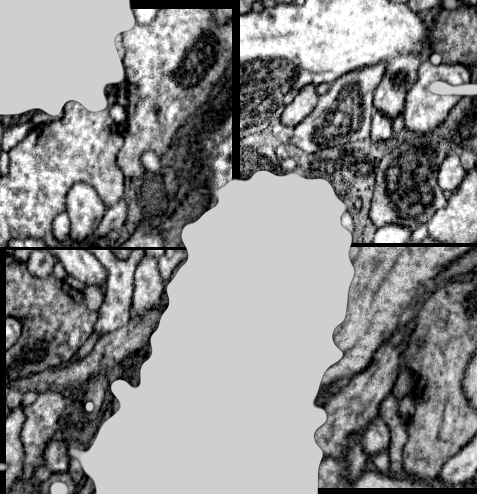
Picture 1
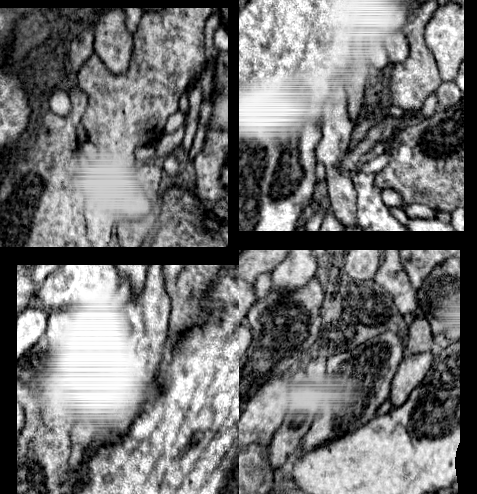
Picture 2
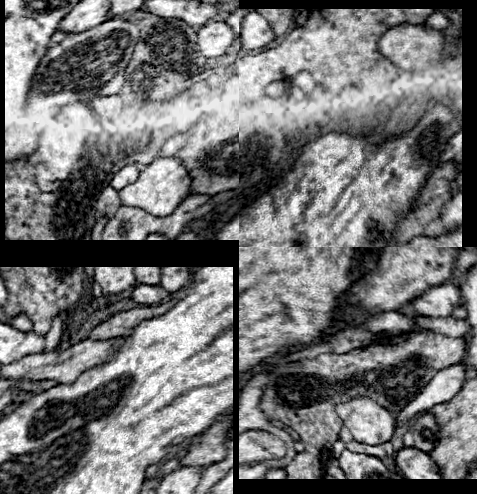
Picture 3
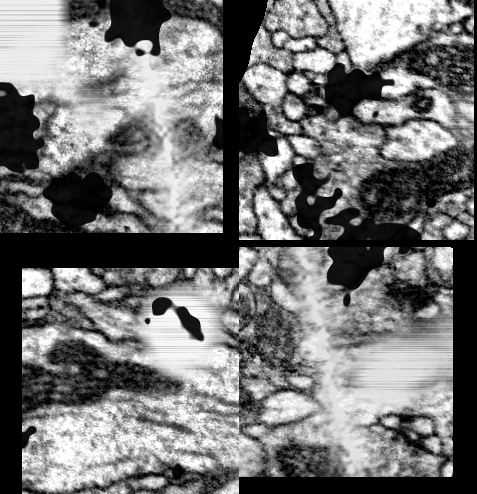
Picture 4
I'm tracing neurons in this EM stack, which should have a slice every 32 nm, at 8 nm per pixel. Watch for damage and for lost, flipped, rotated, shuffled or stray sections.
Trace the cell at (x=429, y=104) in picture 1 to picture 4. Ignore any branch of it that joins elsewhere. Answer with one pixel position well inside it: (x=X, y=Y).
(x=421, y=138)

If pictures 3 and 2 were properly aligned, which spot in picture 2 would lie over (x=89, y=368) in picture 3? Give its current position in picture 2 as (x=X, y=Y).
(x=324, y=132)

